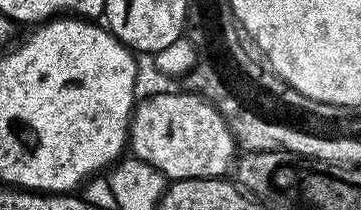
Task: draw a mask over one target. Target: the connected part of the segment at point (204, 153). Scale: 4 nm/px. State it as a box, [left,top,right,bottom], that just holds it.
[127,92,239,182]

